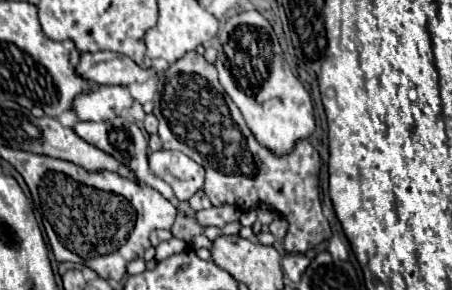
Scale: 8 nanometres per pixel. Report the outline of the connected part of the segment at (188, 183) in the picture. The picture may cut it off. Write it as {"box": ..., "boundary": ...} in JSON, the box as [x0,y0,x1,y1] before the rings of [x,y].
{"box":[149,149,205,201],"boundary":[[[161,149],[149,153],[149,169],[173,187],[179,201],[189,201],[203,187],[205,169],[181,151]]]}

